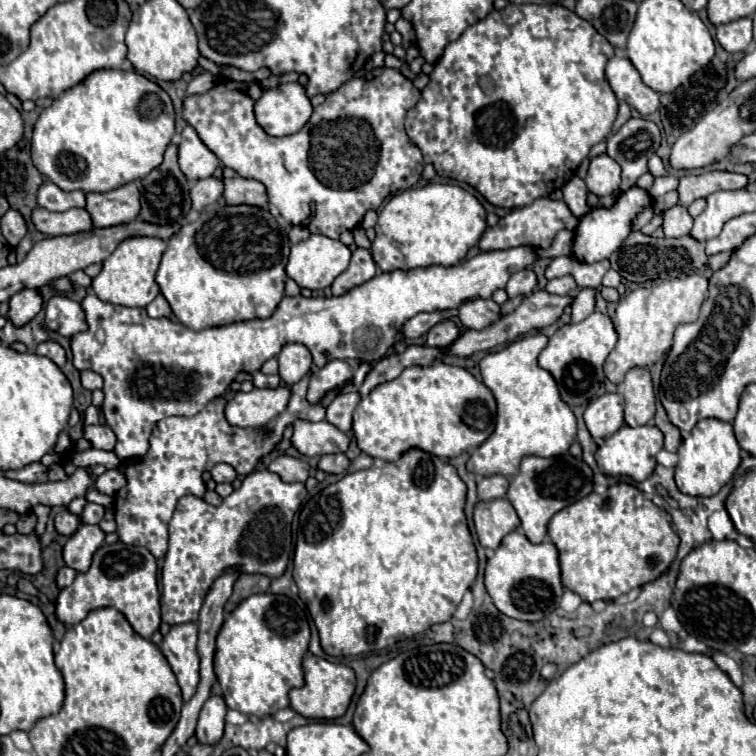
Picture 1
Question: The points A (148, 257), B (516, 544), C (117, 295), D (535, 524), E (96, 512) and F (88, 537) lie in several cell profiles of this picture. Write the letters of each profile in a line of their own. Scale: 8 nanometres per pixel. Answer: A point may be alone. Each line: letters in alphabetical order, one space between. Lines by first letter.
A C
B
D
E
F

